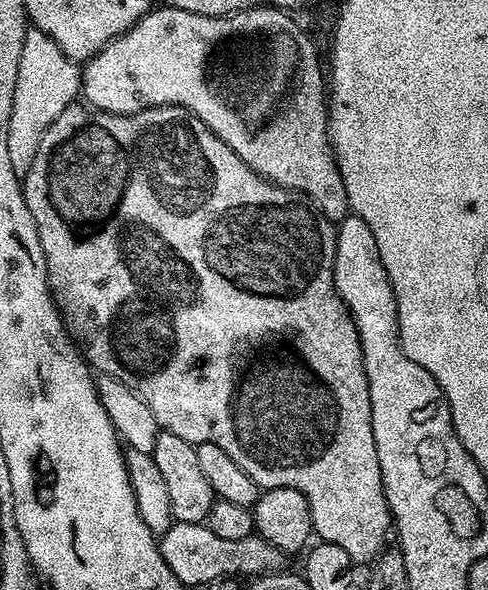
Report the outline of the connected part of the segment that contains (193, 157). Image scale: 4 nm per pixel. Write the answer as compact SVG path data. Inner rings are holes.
M83 101L70 103L65 109L65 113L57 116L57 121L45 129L41 141L37 145L37 157L33 157L33 165L27 175L22 176L23 196L25 205L29 205L29 213L33 213L33 221L37 225L37 237L41 237L41 249L45 253L45 265L47 266L47 284L51 287L51 295L55 299L55 308L59 311L63 319L63 326L67 328L67 334L77 344L82 356L88 364L99 375L108 375L115 378L121 384L128 387L141 401L147 403L149 409L153 411L153 416L159 422L160 428L169 433L177 433L177 437L185 437L185 441L190 443L216 443L253 477L253 481L261 489L269 487L288 487L297 489L309 501L309 513L311 514L311 526L314 534L324 543L341 545L345 553L349 553L352 564L371 565L382 556L387 543L387 530L390 532L393 527L391 510L387 508L387 498L383 492L383 478L381 477L381 465L377 461L377 445L373 441L373 417L371 416L371 402L369 401L369 381L365 373L363 364L363 354L361 353L361 341L355 328L355 323L351 320L351 314L347 312L347 304L335 288L335 278L333 269L335 268L335 232L336 224L325 218L312 204L306 195L301 191L290 191L288 187L278 187L277 184L261 178L261 176L249 169L225 141L210 131L201 121L201 117L194 115L189 109L179 107L175 103L163 103L159 107L150 107L137 113L128 115L118 115L108 111L98 111L93 106Z

